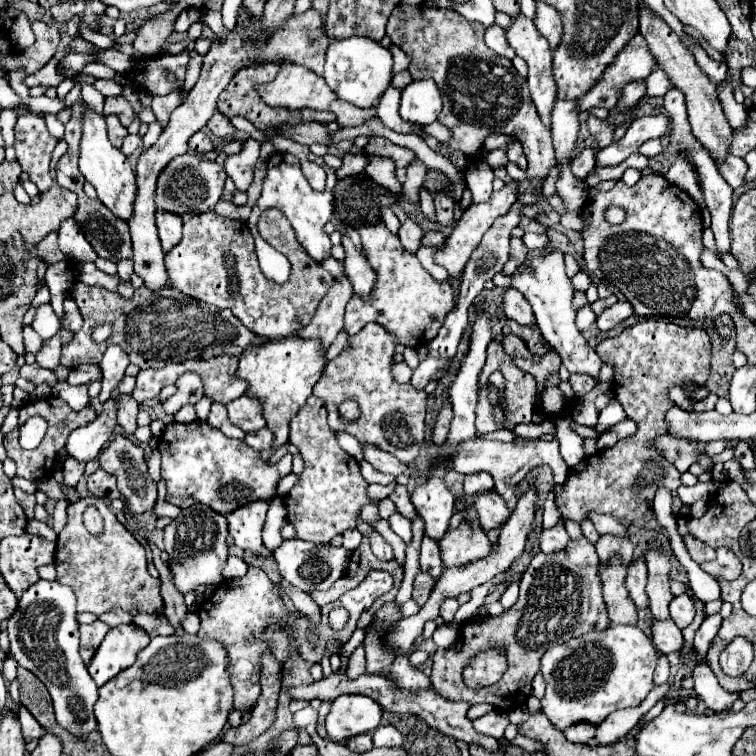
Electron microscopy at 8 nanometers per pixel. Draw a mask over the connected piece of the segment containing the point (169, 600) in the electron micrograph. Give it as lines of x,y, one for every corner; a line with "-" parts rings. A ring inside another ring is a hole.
148,544
152,550
152,562
160,572
160,580
162,580
162,600
164,600
164,614
166,618
172,622
172,626
176,628
176,632
184,634
184,630
180,628
180,620
186,616
186,604
184,604
184,596
180,596
180,590
172,584
172,572
168,572
168,564
162,562
160,558
160,550
154,544

